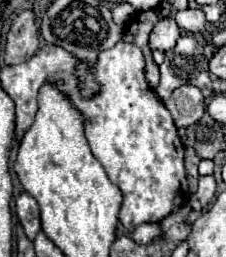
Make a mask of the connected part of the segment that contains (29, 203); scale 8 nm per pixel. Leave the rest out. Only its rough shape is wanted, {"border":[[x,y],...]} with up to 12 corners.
{"border":[[22,192],[16,200],[16,214],[28,236],[40,232],[38,204]]}

